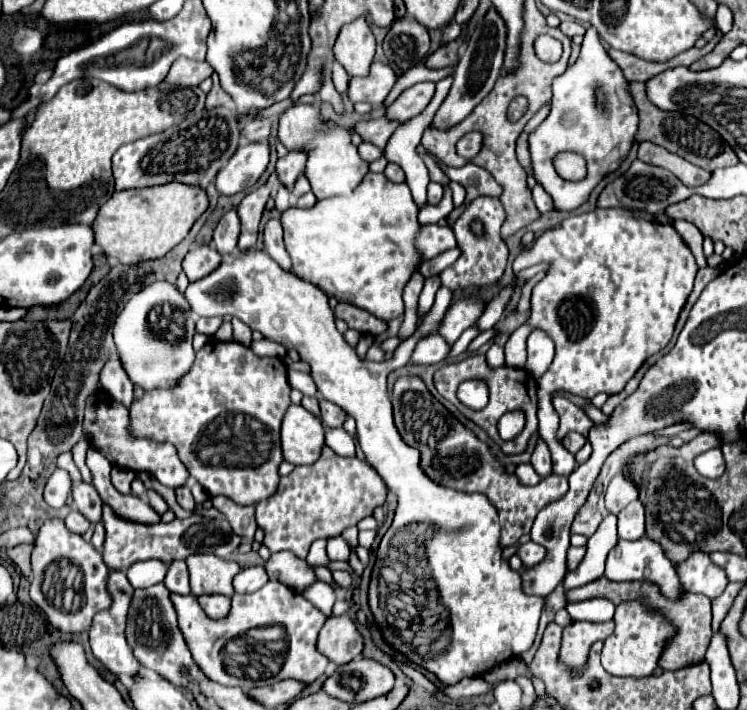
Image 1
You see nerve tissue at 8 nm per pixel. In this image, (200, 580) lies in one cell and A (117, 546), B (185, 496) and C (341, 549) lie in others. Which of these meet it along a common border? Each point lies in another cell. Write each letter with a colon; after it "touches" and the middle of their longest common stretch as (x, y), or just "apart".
A: touches (207, 554)
B: apart
C: apart

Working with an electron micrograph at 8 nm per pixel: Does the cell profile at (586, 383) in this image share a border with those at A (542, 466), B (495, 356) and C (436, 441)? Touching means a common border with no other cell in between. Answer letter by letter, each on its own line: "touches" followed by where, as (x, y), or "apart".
A: touches (549, 452)
B: touches (504, 356)
C: touches (560, 475)

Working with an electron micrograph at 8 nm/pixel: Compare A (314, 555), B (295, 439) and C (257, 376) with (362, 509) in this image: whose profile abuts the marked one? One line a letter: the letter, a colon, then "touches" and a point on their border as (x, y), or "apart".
A: touches (312, 544)
B: touches (315, 461)
C: touches (272, 494)

